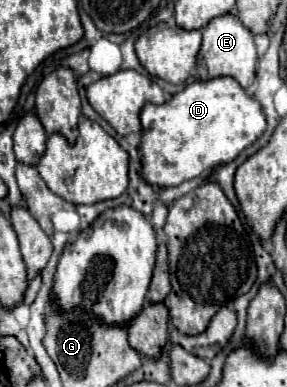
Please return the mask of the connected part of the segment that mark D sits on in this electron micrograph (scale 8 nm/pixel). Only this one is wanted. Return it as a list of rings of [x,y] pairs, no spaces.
[[[214,78],[204,82],[196,80],[188,84],[182,92],[174,94],[164,104],[146,104],[140,112],[140,122],[142,122],[142,142],[140,142],[142,164],[138,174],[144,178],[144,182],[160,188],[180,186],[182,182],[192,180],[210,168],[232,162],[266,128],[266,118],[260,104],[254,98],[250,98],[232,78]]]

